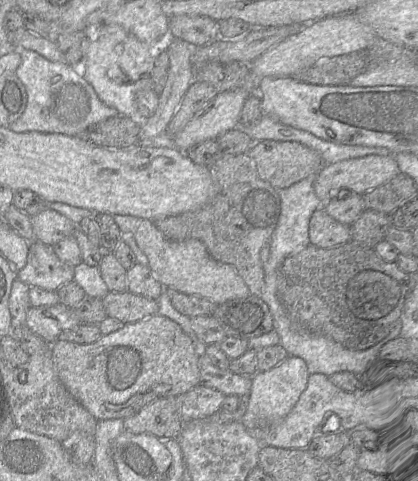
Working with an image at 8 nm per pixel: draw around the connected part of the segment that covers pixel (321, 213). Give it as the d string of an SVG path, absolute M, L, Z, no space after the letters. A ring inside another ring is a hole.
M318 208L309 221L310 244L328 249L351 242L350 225L342 224L324 209Z

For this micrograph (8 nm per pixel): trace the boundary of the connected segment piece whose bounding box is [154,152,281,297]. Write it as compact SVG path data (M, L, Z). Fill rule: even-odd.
M248 152L220 155L209 168L220 186L219 193L202 208L157 219L155 226L173 241L191 238L201 241L214 260L235 268L250 295L260 297L264 288L264 266L260 252L270 242L277 225L281 209L278 190L258 176Z

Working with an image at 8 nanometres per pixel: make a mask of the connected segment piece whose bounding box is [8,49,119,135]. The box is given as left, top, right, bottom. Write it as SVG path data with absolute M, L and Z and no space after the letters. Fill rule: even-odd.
M16 50L20 52L21 63L16 69L15 74L26 88L27 105L22 115L8 126L13 132L38 131L64 135L80 135L89 126L119 115L115 108L101 101L93 87L84 79L81 65L73 67L61 62L50 61L32 50Z

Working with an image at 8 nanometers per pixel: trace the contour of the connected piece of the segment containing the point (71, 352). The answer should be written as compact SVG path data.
M154 314L102 335L90 344L56 340L49 345L55 370L69 393L97 420L124 419L135 415L144 406L163 397L176 397L201 384L200 351L182 328L160 314Z

